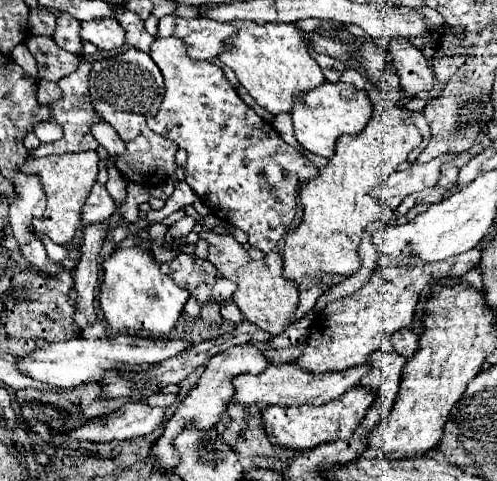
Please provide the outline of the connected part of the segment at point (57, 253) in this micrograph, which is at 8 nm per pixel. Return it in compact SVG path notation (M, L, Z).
M47 238L47 242L45 242L45 250L47 250L49 258L51 258L51 260L55 260L55 262L65 260L65 256L67 256L67 252L69 252L65 246L59 246L59 244L49 242L49 238Z

